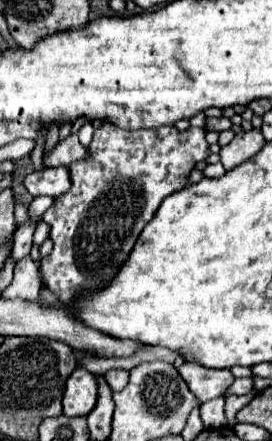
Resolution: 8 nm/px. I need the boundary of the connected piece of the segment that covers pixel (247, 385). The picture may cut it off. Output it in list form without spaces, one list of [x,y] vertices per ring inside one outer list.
[[[237,378],[233,382],[233,386],[229,388],[229,392],[225,392],[223,396],[241,396],[241,394],[249,394],[253,390],[253,380],[251,378]]]

